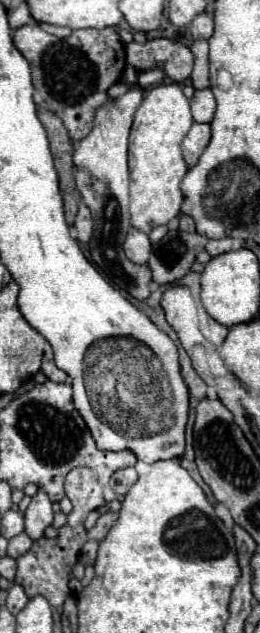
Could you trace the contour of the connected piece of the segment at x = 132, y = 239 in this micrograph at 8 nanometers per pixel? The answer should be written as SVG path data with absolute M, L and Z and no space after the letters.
M130 228L128 234L126 234L126 240L124 240L124 254L130 262L134 264L148 264L148 258L150 258L150 240L148 236L142 232L142 230L136 230L136 228Z

